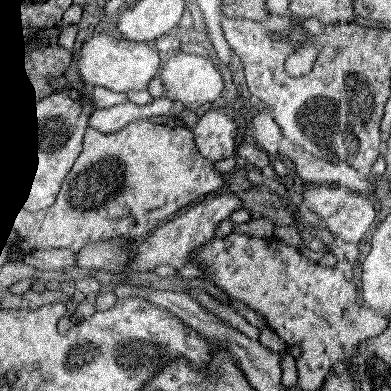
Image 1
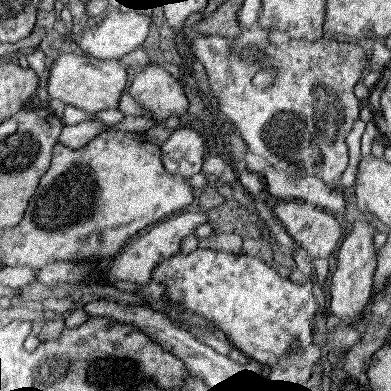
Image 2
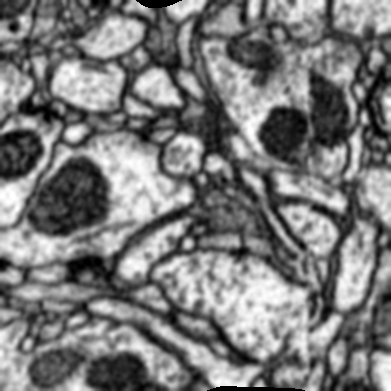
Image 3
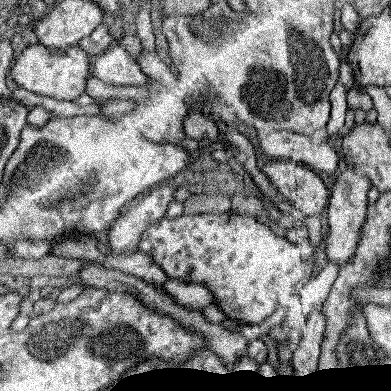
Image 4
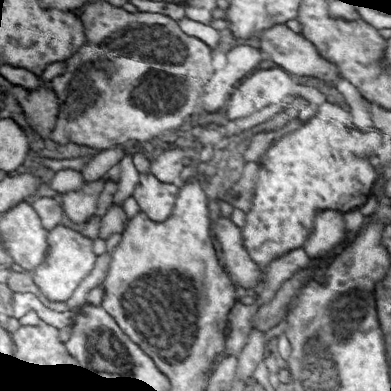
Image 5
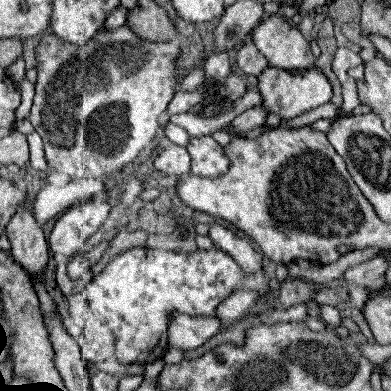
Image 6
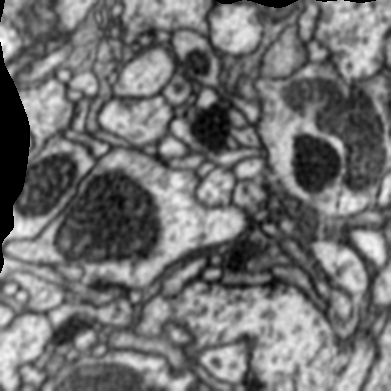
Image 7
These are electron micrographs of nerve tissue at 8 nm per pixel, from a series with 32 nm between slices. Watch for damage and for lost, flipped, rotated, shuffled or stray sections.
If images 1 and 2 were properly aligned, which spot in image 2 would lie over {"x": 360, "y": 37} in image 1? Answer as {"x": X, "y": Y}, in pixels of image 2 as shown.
{"x": 326, "y": 52}

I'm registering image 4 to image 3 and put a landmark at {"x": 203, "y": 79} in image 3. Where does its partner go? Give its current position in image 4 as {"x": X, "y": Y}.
{"x": 164, "y": 57}

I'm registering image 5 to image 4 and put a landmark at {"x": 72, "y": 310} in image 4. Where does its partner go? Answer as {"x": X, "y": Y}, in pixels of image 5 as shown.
{"x": 298, "y": 348}

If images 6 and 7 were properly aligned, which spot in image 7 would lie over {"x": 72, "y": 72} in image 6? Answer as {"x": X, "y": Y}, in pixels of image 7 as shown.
{"x": 355, "y": 112}

